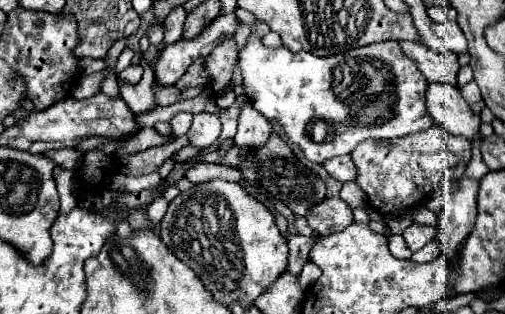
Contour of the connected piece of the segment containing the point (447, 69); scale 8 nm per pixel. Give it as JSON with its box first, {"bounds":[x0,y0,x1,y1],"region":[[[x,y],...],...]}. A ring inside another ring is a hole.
{"bounds":[403,41,461,85],"region":[[[403,41],[403,51],[407,53],[407,57],[411,57],[411,61],[417,63],[419,71],[427,77],[429,83],[457,85],[457,73],[461,65],[453,51],[437,53],[435,49],[413,41]]]}

